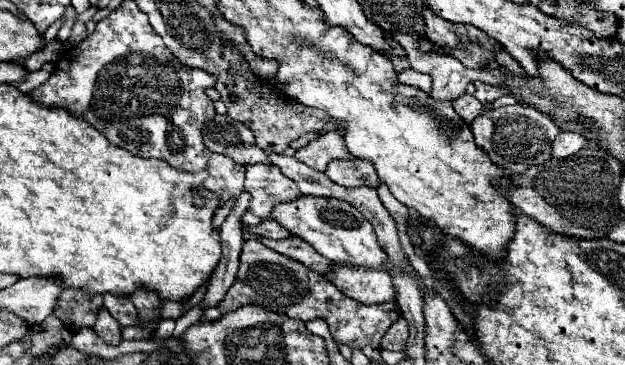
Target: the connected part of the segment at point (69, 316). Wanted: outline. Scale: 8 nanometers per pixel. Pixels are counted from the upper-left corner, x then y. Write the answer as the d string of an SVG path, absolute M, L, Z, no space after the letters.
M66 288L66 292L60 294L58 298L58 306L54 310L54 314L66 324L66 328L70 332L76 332L80 328L92 328L94 326L94 320L96 320L96 310L102 306L102 296L100 294L94 294L90 296L88 292L80 290L80 288Z

